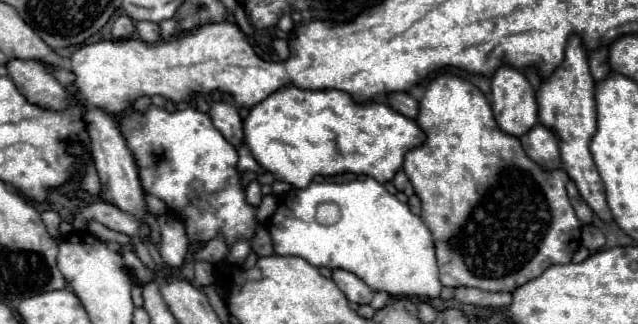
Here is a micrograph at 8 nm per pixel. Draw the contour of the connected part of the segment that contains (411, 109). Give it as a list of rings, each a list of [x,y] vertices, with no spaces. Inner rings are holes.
[[[395,92],[395,94],[385,96],[385,102],[387,102],[391,108],[399,110],[403,116],[411,118],[411,120],[415,120],[417,114],[419,114],[419,102],[417,102],[413,96],[409,96],[409,94]]]

